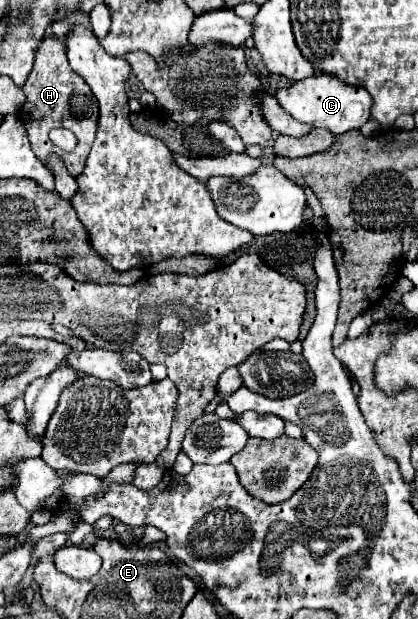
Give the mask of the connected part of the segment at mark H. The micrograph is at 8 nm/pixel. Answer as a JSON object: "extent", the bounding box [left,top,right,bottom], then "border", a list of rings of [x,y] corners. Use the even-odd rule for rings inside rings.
{"extent":[20,36,98,176],"border":[[[48,36],[40,44],[40,50],[36,52],[34,68],[28,74],[22,90],[26,94],[26,102],[20,108],[20,118],[24,120],[24,126],[26,126],[26,132],[28,132],[34,154],[44,162],[48,158],[48,154],[56,152],[66,162],[68,172],[72,176],[78,176],[80,170],[84,168],[86,156],[88,156],[90,146],[92,146],[92,142],[96,138],[98,102],[96,102],[92,90],[88,88],[88,84],[76,72],[72,72],[72,68],[68,66],[66,46],[64,46],[62,40],[58,40],[54,36]],[[52,128],[68,128],[68,130],[72,130],[76,134],[76,138],[78,138],[78,146],[72,152],[58,150],[48,138],[48,132]]]}

